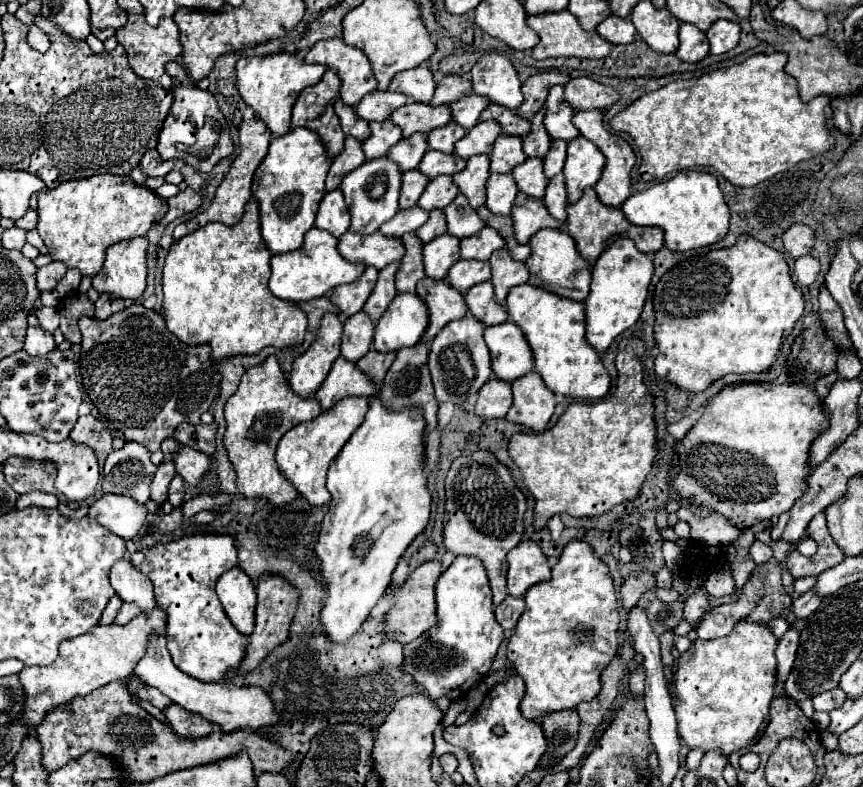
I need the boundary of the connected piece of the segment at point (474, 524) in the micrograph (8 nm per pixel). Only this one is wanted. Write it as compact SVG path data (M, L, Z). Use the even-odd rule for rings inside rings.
M478 450L452 462L446 476L446 516L444 548L456 556L476 556L484 562L494 604L504 600L506 592L506 552L522 540L526 496L516 488L508 468L494 454Z

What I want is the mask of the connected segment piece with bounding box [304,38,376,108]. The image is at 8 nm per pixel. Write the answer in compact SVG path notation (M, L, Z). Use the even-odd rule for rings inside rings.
M340 38L316 42L304 56L304 62L322 64L340 76L340 96L346 106L354 108L364 98L364 94L376 90L376 78L372 76L372 68L364 52L344 44Z

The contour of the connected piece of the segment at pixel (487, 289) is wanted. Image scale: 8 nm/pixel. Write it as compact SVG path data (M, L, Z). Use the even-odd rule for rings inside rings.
M482 282L472 286L464 296L470 314L480 320L484 326L496 326L506 322L506 310L504 306L494 302L494 290L490 282Z

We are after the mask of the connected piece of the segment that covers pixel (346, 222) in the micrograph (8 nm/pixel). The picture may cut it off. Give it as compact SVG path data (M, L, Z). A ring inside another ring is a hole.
M332 190L324 196L314 224L316 228L326 230L336 238L340 238L350 228L350 212L346 208L342 190Z

